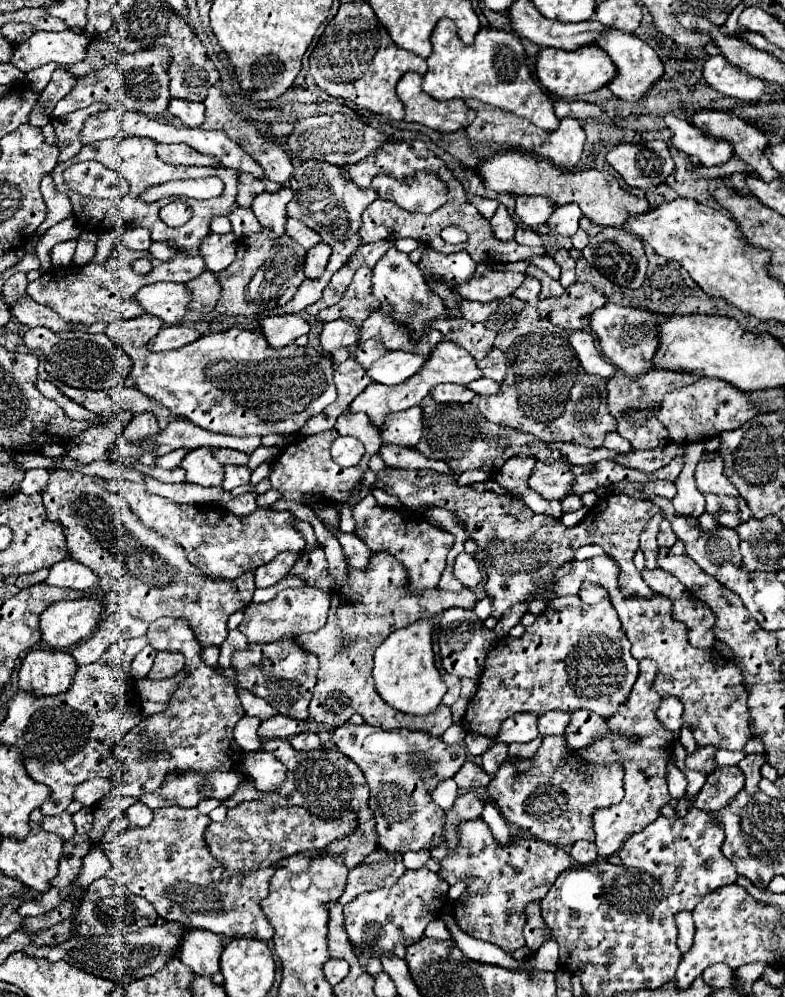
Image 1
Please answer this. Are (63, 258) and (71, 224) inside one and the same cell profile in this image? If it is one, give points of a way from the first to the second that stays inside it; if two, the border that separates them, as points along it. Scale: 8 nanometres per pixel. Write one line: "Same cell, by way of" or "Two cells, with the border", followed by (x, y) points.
Two cells, with the border (52, 267), (51, 250), (53, 249), (53, 246), (56, 246), (57, 244), (63, 242), (67, 242), (67, 240), (76, 240)

